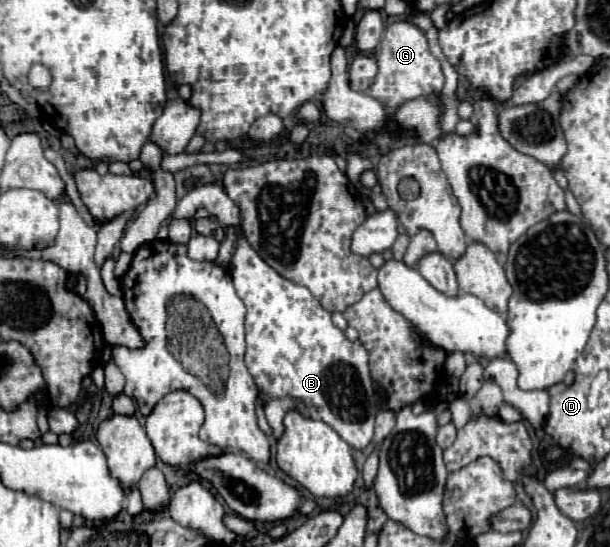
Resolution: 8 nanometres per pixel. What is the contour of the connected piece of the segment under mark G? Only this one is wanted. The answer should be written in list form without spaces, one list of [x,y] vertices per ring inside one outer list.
[[[406,20],[386,26],[384,36],[376,50],[376,58],[378,58],[378,74],[372,86],[366,90],[366,94],[380,100],[380,104],[384,104],[390,112],[394,112],[396,108],[414,98],[432,94],[440,96],[444,86],[444,72],[438,58],[434,58],[432,52],[428,50],[428,40],[418,26]]]

